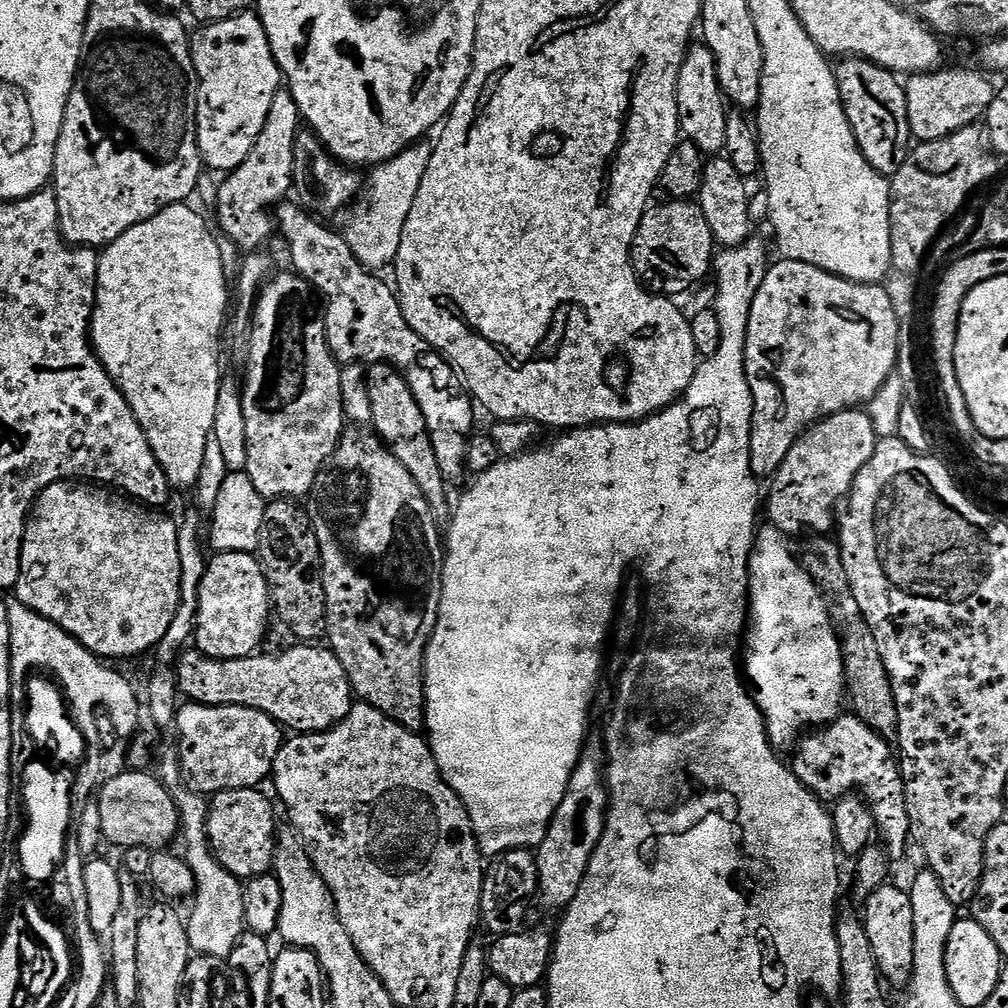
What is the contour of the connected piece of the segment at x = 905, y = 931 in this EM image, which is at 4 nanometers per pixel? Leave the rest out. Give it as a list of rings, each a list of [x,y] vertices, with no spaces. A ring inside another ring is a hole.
[[[887,882],[867,897],[868,909],[862,912],[862,919],[874,946],[876,961],[881,973],[889,981],[907,985],[911,981],[917,963],[916,950],[916,905],[913,897]]]

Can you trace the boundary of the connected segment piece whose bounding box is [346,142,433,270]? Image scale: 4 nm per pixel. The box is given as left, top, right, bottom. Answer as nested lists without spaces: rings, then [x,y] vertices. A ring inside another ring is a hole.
[[[417,142],[412,147],[400,152],[394,159],[387,160],[384,164],[375,165],[371,169],[372,177],[367,177],[366,187],[355,205],[356,213],[352,216],[352,221],[348,224],[348,236],[346,243],[350,250],[358,258],[358,262],[369,270],[380,270],[395,265],[398,248],[402,246],[403,230],[406,226],[406,220],[410,218],[410,212],[414,206],[414,200],[418,198],[418,188],[422,186],[422,180],[426,170],[430,166],[432,158],[433,145],[428,142]]]

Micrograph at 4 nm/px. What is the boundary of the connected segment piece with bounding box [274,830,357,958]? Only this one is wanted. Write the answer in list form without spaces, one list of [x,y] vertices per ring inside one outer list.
[[[295,831],[279,833],[278,843],[274,848],[274,875],[281,890],[281,916],[278,936],[285,941],[285,945],[294,948],[306,948],[315,952],[321,958],[327,956],[353,956],[357,955],[354,942],[342,926],[340,915],[336,912],[336,903],[332,891],[326,886],[322,874],[314,866]]]

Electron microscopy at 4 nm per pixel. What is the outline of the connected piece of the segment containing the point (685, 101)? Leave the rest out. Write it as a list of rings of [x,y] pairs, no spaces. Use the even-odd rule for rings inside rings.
[[[693,43],[682,62],[682,70],[678,70],[678,118],[683,139],[693,143],[703,154],[723,153],[726,122],[730,115],[730,108],[727,107],[724,91],[720,89],[714,54],[707,44]]]

